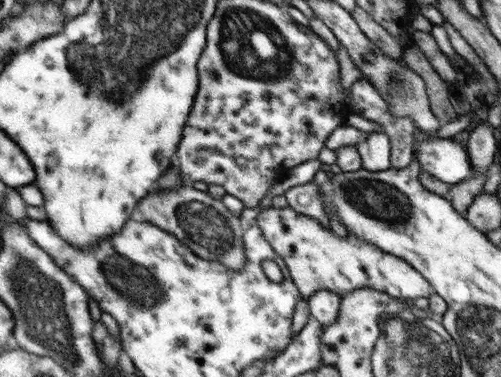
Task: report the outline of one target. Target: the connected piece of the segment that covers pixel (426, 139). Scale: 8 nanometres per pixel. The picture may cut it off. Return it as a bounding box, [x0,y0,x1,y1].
[414,129,472,186]

